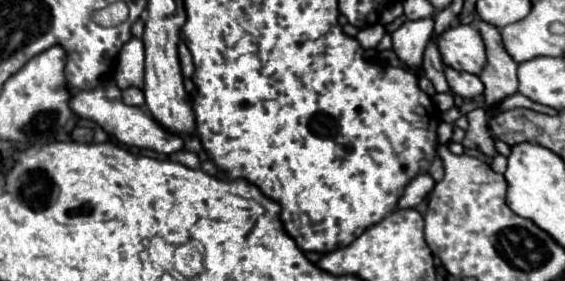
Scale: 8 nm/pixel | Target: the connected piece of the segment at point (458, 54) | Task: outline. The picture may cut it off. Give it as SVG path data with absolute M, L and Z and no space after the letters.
M470 24L450 26L436 38L442 62L454 70L478 74L486 62L486 50L478 30Z

